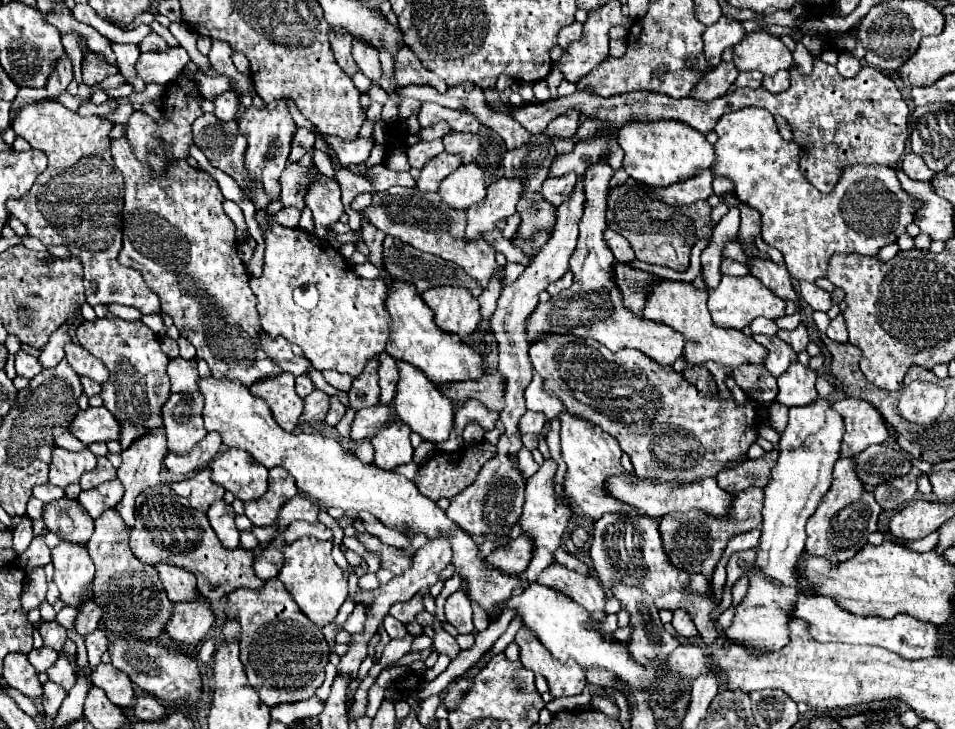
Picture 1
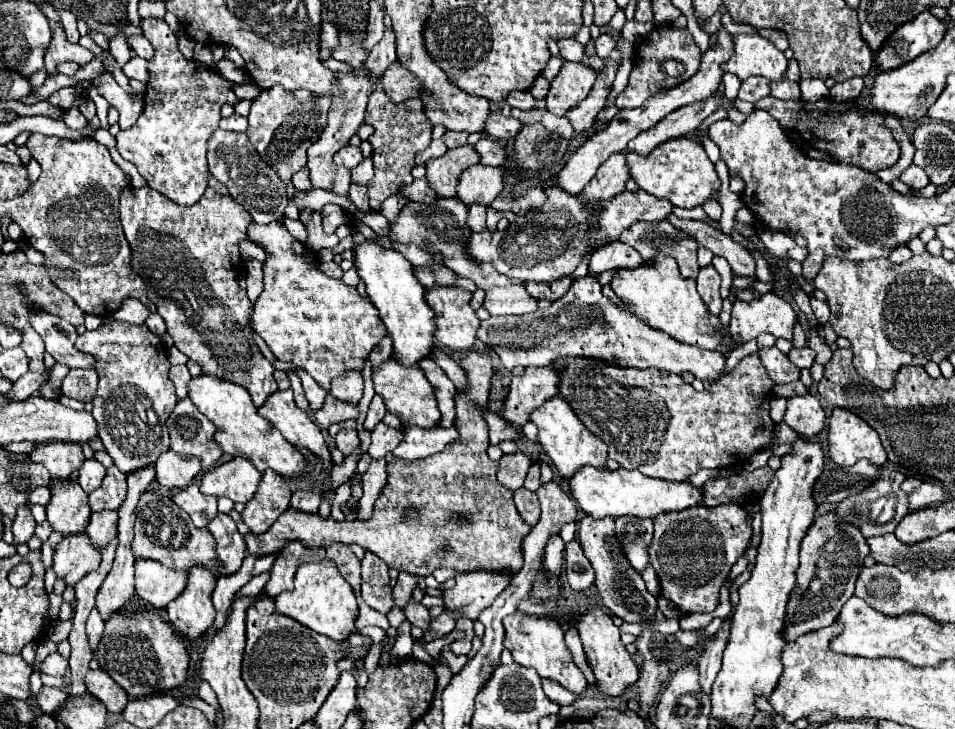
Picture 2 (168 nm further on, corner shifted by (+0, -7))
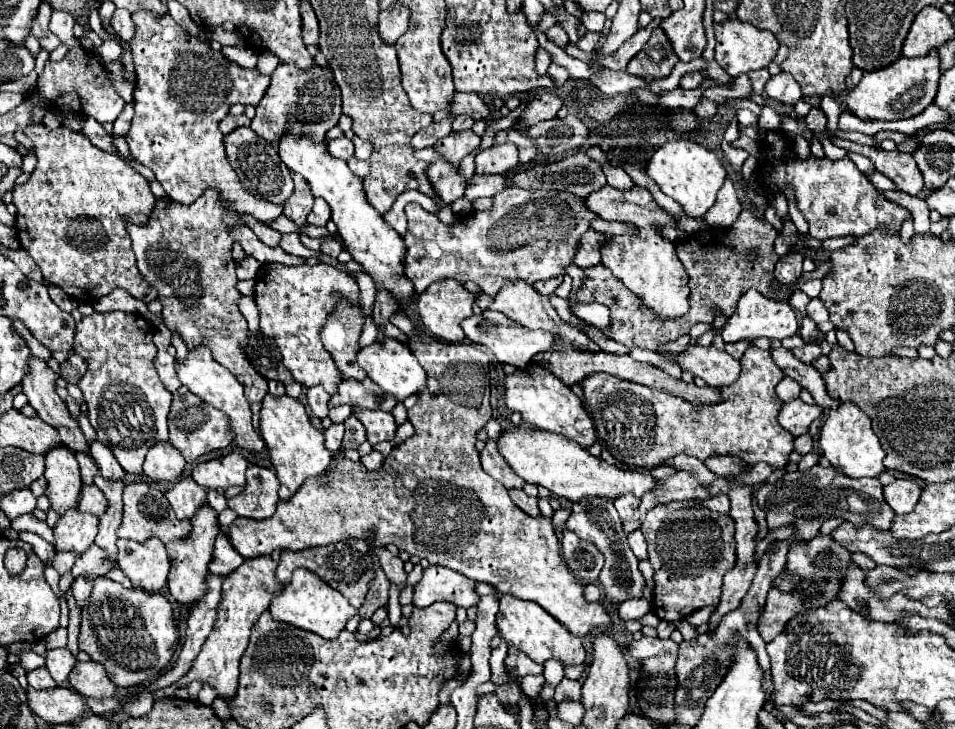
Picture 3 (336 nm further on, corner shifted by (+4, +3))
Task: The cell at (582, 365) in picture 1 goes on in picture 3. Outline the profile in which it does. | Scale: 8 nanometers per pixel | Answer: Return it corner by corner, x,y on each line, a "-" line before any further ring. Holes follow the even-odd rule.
748,347
746,353
740,357
740,377
726,387
720,387
720,401
708,403
696,407
688,399
682,399
678,395
672,395
664,389
644,387
634,381
626,381
622,377
614,377
610,373
592,373
580,381
580,387
584,391
584,409
594,421
594,427
598,431
600,445
618,461
630,465
630,467
642,467
642,469
654,469
678,453
686,453
692,457
698,457
700,461
706,461
712,455
736,455
744,459
748,465
754,465
758,461
770,463
774,469
780,469
786,465
788,455
794,449
794,435
790,431
784,431
784,427
776,421
776,415
780,411
780,401
774,395
774,387
784,377
782,371
778,371
778,365
770,359
768,351
762,351
758,347

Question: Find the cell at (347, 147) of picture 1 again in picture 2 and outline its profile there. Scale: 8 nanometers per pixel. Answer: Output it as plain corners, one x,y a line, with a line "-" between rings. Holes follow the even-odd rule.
346,145
342,147
336,155
334,155
334,163
336,165
344,165
344,167
356,167
360,161
362,161
362,151
360,147
354,147
354,145

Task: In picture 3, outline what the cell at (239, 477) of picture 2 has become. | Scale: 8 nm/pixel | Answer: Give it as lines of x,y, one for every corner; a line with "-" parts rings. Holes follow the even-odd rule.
232,451
224,457
200,463
192,471
192,479
208,489
226,489
232,485
246,485
246,467
248,459
238,451

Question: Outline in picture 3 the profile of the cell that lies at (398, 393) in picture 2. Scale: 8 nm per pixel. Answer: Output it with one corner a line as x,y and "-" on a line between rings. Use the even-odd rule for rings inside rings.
386,337
384,343
372,343
368,347
362,347
358,351
358,365
366,371
366,375
378,383
382,387
384,393
392,395
396,401
404,401
406,397
414,395
414,393
420,393
426,389
428,385
428,377
426,377
426,371
422,369
422,365
416,361
414,353
398,339
390,339

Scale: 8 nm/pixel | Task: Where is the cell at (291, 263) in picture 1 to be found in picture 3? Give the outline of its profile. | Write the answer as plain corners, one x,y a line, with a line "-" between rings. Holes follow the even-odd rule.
264,263
256,275
256,305
260,311
260,331
272,337
280,349
284,367
306,387
320,385
328,393
342,381
330,353
324,349
320,329
336,311
340,301
362,309
358,283
338,267
328,263
288,267
282,263

